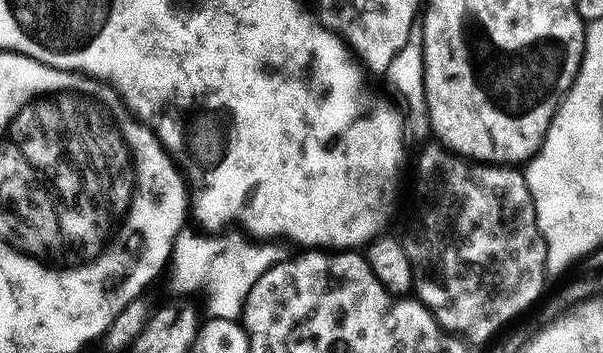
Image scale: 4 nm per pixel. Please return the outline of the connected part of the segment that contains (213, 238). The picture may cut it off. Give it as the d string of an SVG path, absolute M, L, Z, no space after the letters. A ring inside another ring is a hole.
M191 228L181 230L180 235L176 237L176 243L172 249L170 259L170 274L172 270L172 286L180 296L190 296L194 290L208 290L208 314L213 318L222 320L237 321L244 313L246 296L250 292L252 285L274 264L283 262L286 257L286 251L272 240L253 240L251 237L240 234L224 234L228 232L200 232L195 234Z

